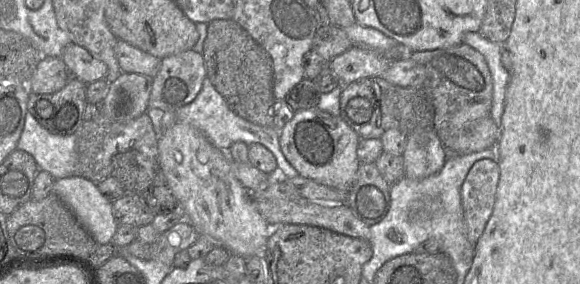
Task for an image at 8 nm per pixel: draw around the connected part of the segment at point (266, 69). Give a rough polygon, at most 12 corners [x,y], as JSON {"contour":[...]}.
{"contour":[[233,19],[208,23],[206,77],[228,107],[273,127],[273,61]]}

